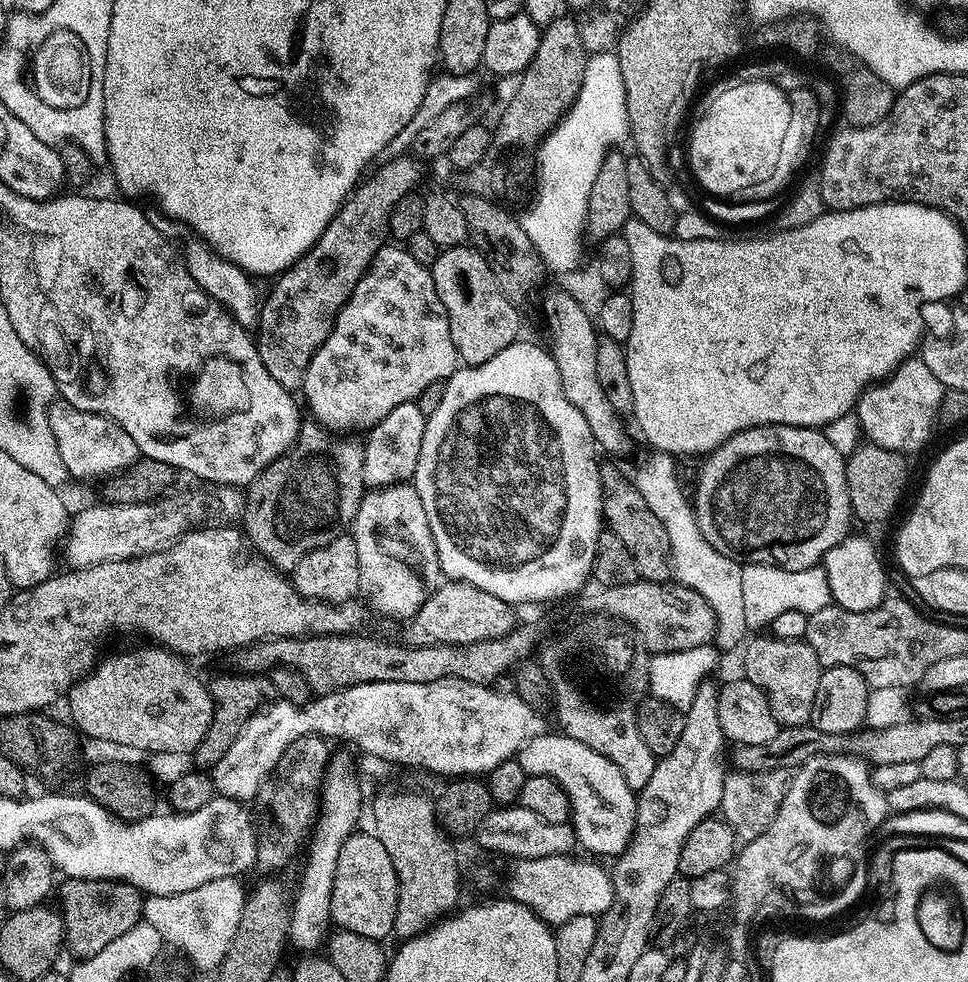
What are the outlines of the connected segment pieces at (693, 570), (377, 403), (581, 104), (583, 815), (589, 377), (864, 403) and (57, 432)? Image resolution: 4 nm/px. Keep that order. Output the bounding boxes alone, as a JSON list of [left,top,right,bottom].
[[634,451,742,602],[302,243,458,434],[522,88,629,273],[518,734,637,858],[544,290,632,457],[854,358,945,454],[48,402,141,480]]

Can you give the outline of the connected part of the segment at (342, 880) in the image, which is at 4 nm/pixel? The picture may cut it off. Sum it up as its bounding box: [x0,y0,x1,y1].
[330,830,398,941]

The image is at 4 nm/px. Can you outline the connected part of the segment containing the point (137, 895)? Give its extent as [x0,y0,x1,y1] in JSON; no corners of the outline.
[58,878,142,958]

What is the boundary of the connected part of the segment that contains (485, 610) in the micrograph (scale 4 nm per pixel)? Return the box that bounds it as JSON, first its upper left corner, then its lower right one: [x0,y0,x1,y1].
[414,582,517,644]

